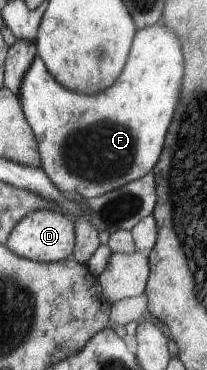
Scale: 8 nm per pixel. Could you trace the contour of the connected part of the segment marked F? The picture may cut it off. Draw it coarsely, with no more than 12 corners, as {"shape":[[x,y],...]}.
{"shape":[[138,31],[122,74],[68,90],[36,55],[19,98],[42,168],[97,198],[153,171],[182,40]]}

